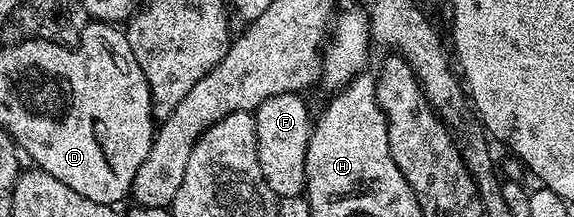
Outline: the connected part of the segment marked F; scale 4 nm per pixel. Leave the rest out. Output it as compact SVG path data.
M297 93L272 95L272 99L264 99L264 103L253 110L260 169L264 171L268 187L272 187L279 198L297 197L306 187L306 152L310 142L312 115L310 117L310 109L304 98Z

